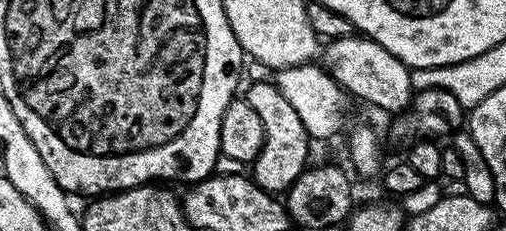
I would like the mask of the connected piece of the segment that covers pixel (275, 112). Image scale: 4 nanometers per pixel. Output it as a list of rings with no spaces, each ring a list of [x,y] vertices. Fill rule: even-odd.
[[[274,81],[253,83],[245,94],[245,101],[253,108],[253,112],[257,112],[257,116],[261,116],[261,124],[265,124],[263,147],[253,163],[254,180],[263,190],[286,192],[309,166],[307,153],[312,143],[305,132],[305,124],[301,124],[301,116],[297,116],[293,104],[281,96]]]

